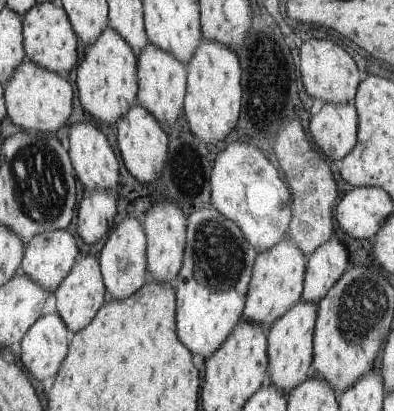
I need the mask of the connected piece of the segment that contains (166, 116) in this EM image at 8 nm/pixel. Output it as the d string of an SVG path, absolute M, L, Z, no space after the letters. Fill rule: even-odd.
M148 43L138 60L140 65L140 104L152 114L165 131L175 125L183 111L185 97L185 67L169 52Z

